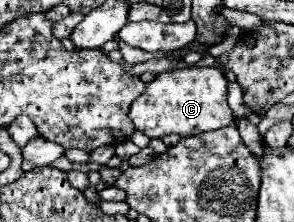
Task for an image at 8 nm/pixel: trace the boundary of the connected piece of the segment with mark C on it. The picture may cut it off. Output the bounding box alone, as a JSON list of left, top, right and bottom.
[130,68,234,138]

